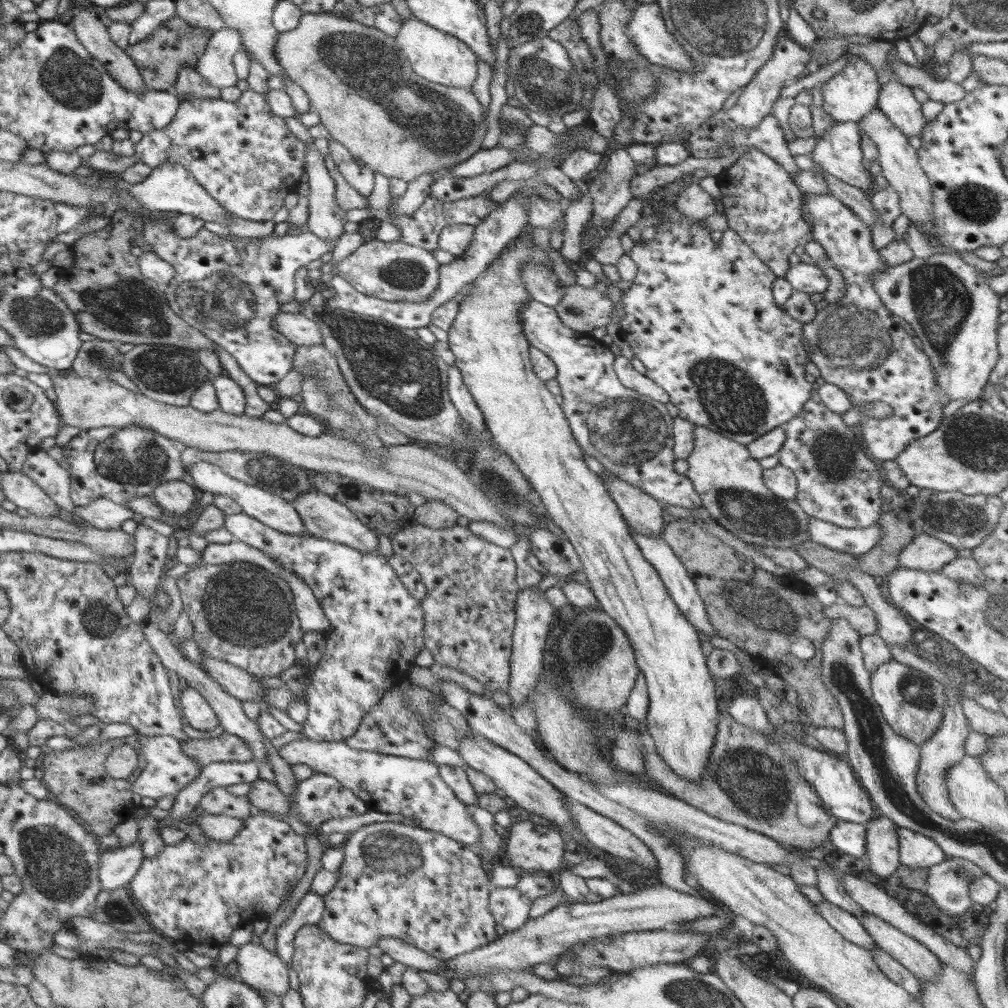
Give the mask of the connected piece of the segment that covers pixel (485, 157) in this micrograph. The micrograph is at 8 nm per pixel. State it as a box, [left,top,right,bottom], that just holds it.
[449,145,515,178]

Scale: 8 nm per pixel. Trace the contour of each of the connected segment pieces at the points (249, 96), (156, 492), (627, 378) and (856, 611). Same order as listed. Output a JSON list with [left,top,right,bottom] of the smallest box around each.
[[134,89,307,222],[150,480,200,517],[613,355,679,418],[823,602,878,636]]

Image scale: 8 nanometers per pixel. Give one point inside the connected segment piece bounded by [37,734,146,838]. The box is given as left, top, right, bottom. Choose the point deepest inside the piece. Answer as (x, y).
(78, 778)

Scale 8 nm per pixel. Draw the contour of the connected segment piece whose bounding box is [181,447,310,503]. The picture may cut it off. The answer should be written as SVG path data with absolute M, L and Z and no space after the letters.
M186 447L181 452L181 460L187 466L200 461L210 462L210 464L215 464L220 468L221 471L228 473L228 476L252 486L262 487L291 503L296 500L297 496L310 490L310 480L306 470L302 470L299 466L294 466L290 461L282 460L281 458L276 459L263 452L242 452L240 450L212 452L200 450L196 447Z

